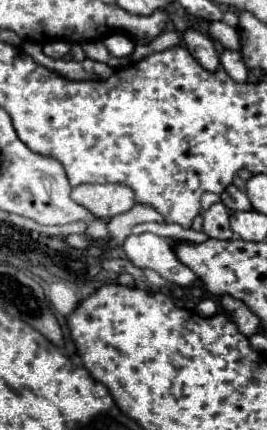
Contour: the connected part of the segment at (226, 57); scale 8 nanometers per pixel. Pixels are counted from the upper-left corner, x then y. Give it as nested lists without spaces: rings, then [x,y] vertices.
[[[223,50],[219,54],[219,60],[221,60],[221,68],[233,78],[233,80],[239,80],[239,82],[245,82],[247,80],[247,68],[241,60],[241,52],[233,52],[233,50]]]

